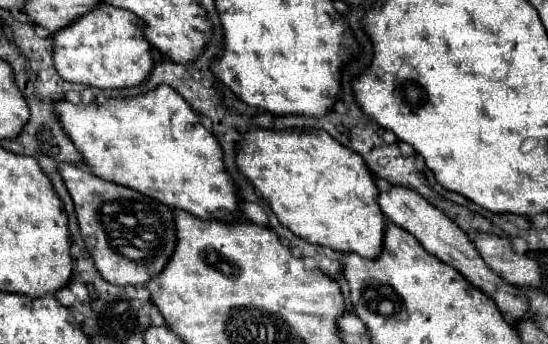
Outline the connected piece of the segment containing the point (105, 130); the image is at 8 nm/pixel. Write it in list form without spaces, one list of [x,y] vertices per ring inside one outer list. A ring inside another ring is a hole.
[[[158,85],[156,89],[136,95],[132,99],[112,97],[102,105],[98,103],[74,105],[66,99],[60,99],[54,101],[54,109],[58,113],[62,131],[74,143],[84,163],[92,169],[96,177],[102,177],[118,185],[126,185],[134,191],[140,191],[146,197],[166,203],[172,209],[188,211],[198,219],[220,219],[220,221],[242,219],[238,211],[236,187],[224,171],[222,149],[216,137],[200,125],[196,111],[172,87]]]

